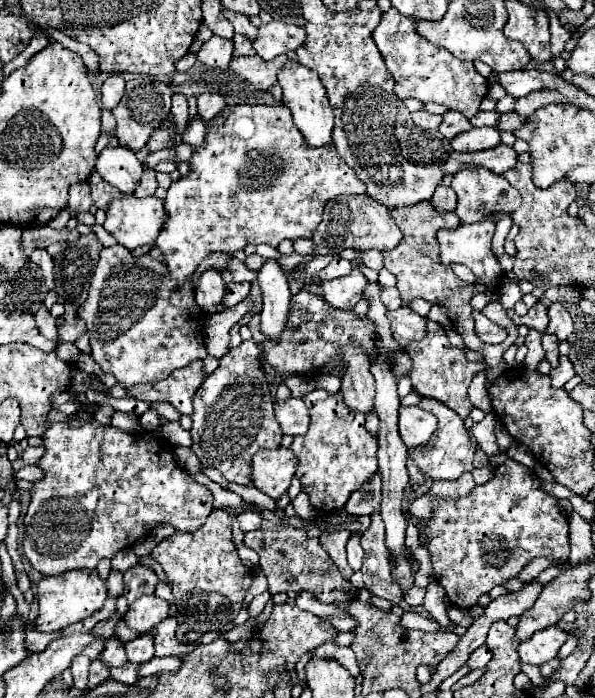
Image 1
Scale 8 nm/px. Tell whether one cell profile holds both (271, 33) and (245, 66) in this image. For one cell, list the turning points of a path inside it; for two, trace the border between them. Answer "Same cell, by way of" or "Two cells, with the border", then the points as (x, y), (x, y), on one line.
Two cells, with the border (256, 54), (265, 61), (271, 61), (272, 59), (275, 59), (275, 57), (277, 56), (286, 55)

